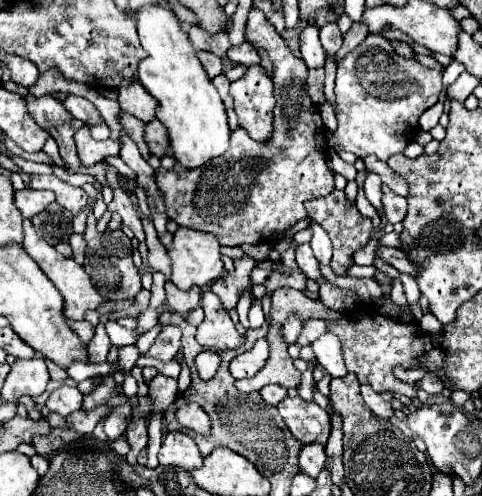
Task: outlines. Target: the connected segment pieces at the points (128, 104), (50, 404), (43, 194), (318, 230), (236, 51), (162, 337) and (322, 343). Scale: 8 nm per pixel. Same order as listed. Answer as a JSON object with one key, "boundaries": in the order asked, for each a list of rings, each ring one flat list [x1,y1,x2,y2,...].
{"boundaries":[[[124,81,120,85,118,103,120,103,120,111,138,117,144,123,156,119,158,101,138,81]],[[60,387,50,393,46,407,66,417,82,407,82,393,76,387]],[[26,187,14,193,14,203,20,209,22,217,34,217,36,213,42,213,52,201,54,201,52,191,34,191]],[[310,223,314,235,312,235,312,241,310,241,310,247,312,251,316,251,316,259,320,265,330,265,330,257,332,257,332,243,330,243,330,237,328,233,318,225,318,223]],[[244,41,242,45,238,45,238,47,230,47,228,51,226,51,226,57,228,57,228,61,232,61,234,65,254,65,254,63,260,63,260,57,258,57,258,53,254,51,254,47,248,43,248,41]],[[168,325,162,329,162,333,156,337,156,341,152,343,152,347,146,351,146,355,156,357,160,361,170,361,178,355,180,351,180,329,176,329,174,325]],[[334,333,320,335,314,343,310,343,318,363,332,375,332,377,344,377,348,373,344,365,344,355,340,349,340,339]]]}

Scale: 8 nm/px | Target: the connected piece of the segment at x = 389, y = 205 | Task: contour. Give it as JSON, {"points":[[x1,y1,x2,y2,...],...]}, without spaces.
{"points":[[388,191,388,193,384,193,382,203,384,203,384,209,386,209,386,219,390,223,398,223,398,221,404,219,406,207,408,207,406,205,406,197,400,197,400,195]]}

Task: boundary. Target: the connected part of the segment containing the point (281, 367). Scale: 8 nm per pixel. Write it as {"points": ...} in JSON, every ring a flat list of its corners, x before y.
{"points":[[270,322,266,338,270,341,270,357,254,377,236,381,236,389,242,393,260,391,270,383,282,385,286,389,292,389,300,383,300,371,292,365,292,357,286,351,288,345,284,343,280,326,276,322]]}

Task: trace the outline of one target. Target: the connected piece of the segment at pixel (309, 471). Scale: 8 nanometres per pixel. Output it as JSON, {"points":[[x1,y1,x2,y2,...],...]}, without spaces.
{"points":[[312,443,300,449,300,471,304,471,304,475,316,479,324,469,324,463,326,463,326,453,322,445]]}

